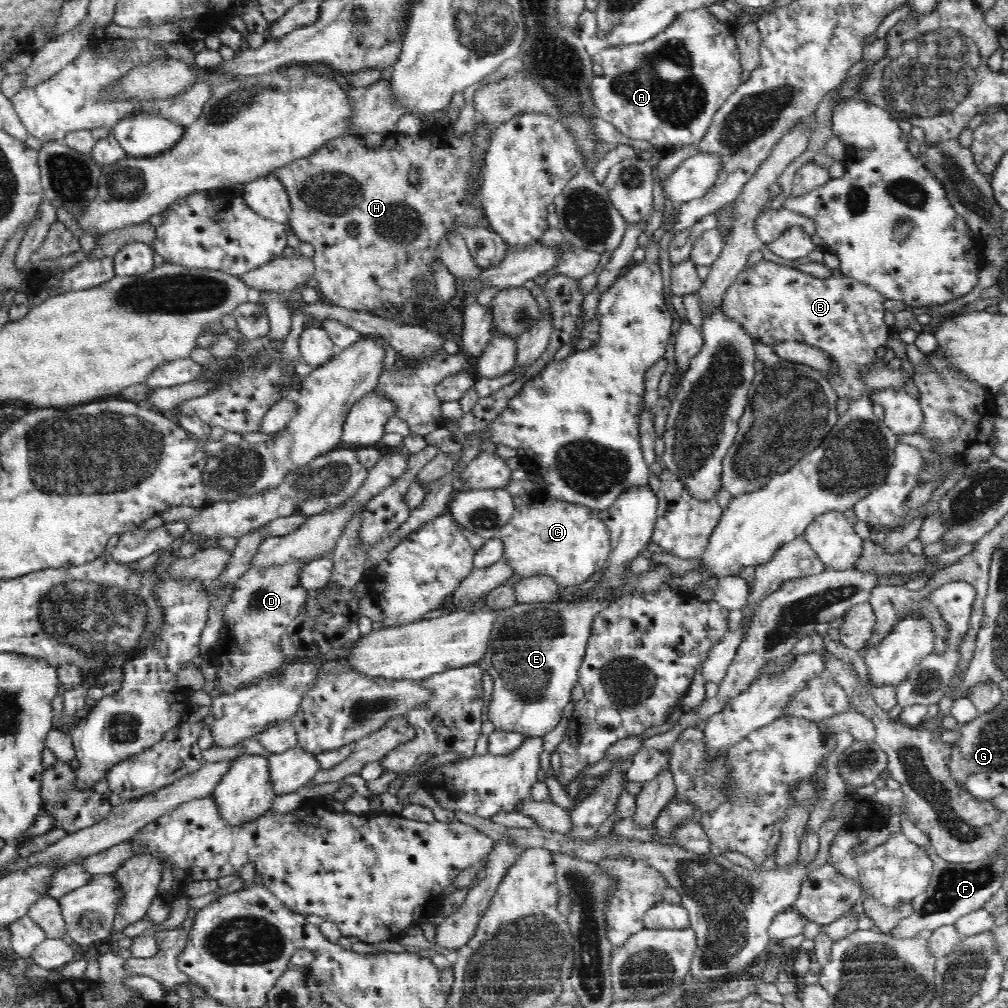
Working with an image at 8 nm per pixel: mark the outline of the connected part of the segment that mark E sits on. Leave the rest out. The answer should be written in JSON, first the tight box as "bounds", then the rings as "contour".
{"bounds":[480,484,658,737],"contour":[[[645,484],[644,486],[639,486],[632,489],[626,489],[623,493],[619,494],[619,497],[614,501],[614,504],[610,506],[610,508],[606,508],[606,510],[598,511],[598,515],[606,527],[608,527],[608,534],[610,535],[610,554],[608,554],[608,558],[606,558],[605,572],[602,574],[602,578],[600,580],[600,584],[591,588],[587,595],[580,600],[580,602],[565,602],[564,599],[558,599],[558,602],[536,602],[531,604],[516,604],[515,606],[509,607],[508,609],[504,609],[499,612],[496,618],[494,618],[494,622],[492,622],[492,632],[489,635],[488,646],[485,650],[484,658],[480,661],[480,666],[487,671],[487,674],[491,676],[493,679],[493,693],[491,694],[492,698],[489,702],[489,720],[493,723],[495,730],[509,730],[516,731],[520,734],[527,735],[528,737],[544,737],[550,730],[554,730],[556,728],[556,724],[562,720],[562,712],[564,712],[564,708],[568,706],[568,702],[570,702],[570,692],[572,692],[572,688],[576,682],[579,682],[579,668],[583,663],[586,649],[588,646],[589,638],[591,637],[591,624],[594,622],[595,617],[598,614],[602,613],[606,608],[609,608],[614,604],[615,600],[620,598],[621,590],[627,585],[628,577],[632,576],[632,572],[628,571],[628,564],[634,560],[637,556],[640,556],[640,552],[646,549],[655,549],[653,546],[653,530],[657,521],[657,504],[658,497],[656,493],[652,491],[650,485]]]}

